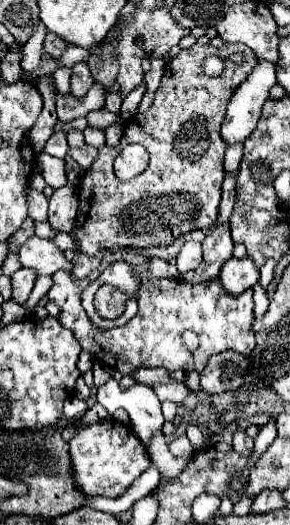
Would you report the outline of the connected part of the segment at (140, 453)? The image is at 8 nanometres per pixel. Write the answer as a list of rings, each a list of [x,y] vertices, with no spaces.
[[[75,419],[71,421],[71,427],[77,429],[69,441],[75,481],[87,497],[119,497],[151,465],[143,443],[139,443],[139,437],[135,437],[123,423],[115,419],[91,425]]]

